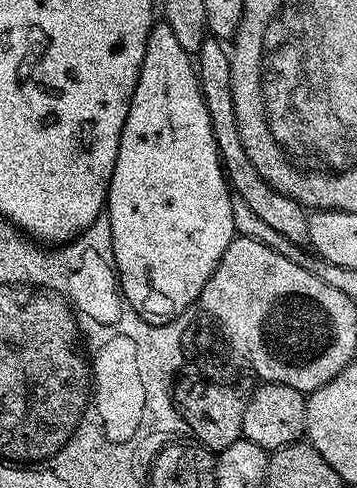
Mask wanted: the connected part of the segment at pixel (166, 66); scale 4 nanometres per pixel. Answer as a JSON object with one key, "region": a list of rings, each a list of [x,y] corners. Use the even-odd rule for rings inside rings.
{"region":[[[164,22],[155,23],[148,34],[144,66],[140,66],[140,78],[136,82],[136,90],[132,94],[132,102],[128,110],[128,118],[124,122],[124,130],[120,134],[116,166],[112,170],[112,182],[110,183],[110,192],[106,196],[105,206],[112,230],[110,241],[114,251],[114,266],[118,270],[118,282],[123,297],[142,316],[166,322],[171,318],[181,317],[187,308],[197,305],[208,278],[212,278],[220,258],[224,258],[224,250],[228,250],[230,243],[235,240],[232,188],[231,185],[230,188],[226,185],[226,176],[222,173],[222,160],[224,160],[224,156],[218,151],[218,142],[212,128],[210,111],[202,97],[202,85],[198,83],[195,61],[192,59],[191,53],[186,52],[184,46],[180,46],[176,34],[172,34],[172,26],[168,26]]]}

